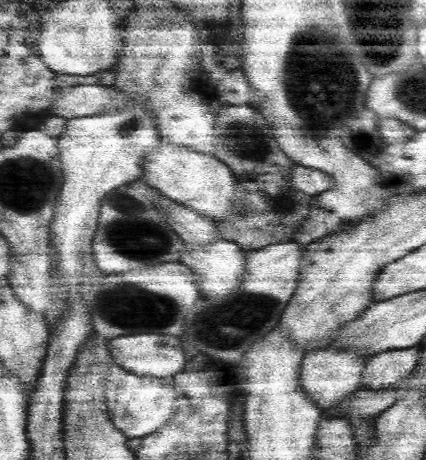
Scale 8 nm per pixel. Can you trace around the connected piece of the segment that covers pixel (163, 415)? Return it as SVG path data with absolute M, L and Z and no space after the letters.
M115 364L108 372L105 397L111 421L128 437L144 437L154 433L170 421L178 409L178 395L171 377L138 375Z

